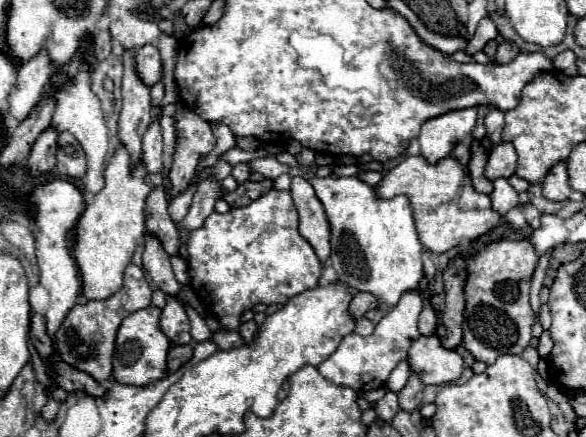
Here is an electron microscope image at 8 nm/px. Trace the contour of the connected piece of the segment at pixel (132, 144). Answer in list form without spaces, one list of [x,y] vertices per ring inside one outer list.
[[[124,51],[124,79],[122,79],[122,111],[118,119],[118,137],[128,149],[132,163],[140,161],[142,135],[150,125],[150,89],[140,79],[134,53]]]

